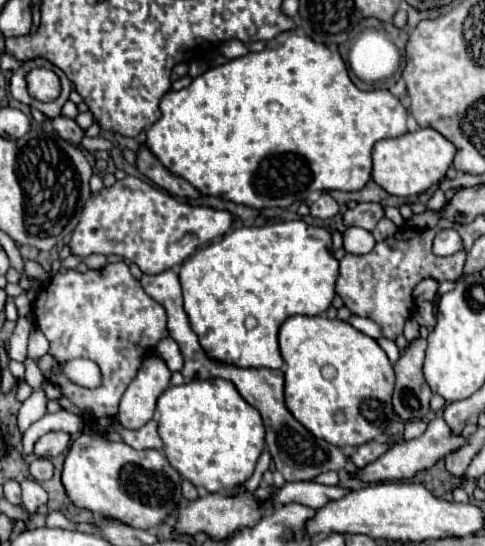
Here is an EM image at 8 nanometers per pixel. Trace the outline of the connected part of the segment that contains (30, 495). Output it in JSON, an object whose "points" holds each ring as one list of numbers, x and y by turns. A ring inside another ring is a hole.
{"points":[[35,480,21,482,21,490,23,490,23,506,29,512,37,512,39,506,47,504,47,492]]}

